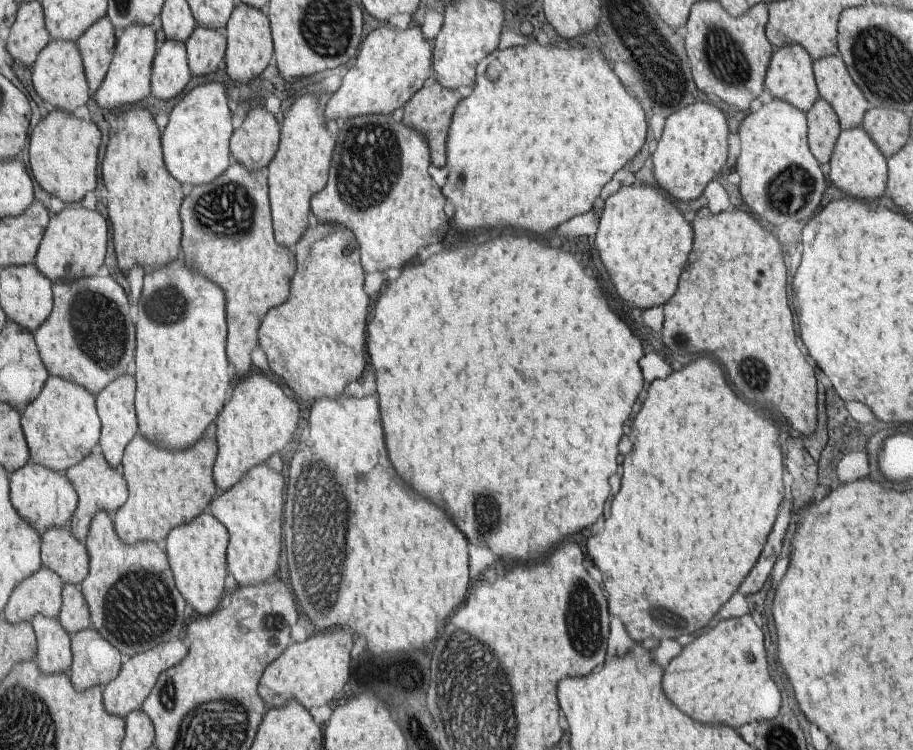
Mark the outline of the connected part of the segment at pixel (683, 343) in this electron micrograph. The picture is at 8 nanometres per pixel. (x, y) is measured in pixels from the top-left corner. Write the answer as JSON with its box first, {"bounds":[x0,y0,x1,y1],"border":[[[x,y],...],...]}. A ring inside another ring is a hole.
{"bounds":[662,206,818,436],"border":[[[706,206],[702,207],[695,214],[691,221],[693,227],[693,250],[694,254],[689,254],[690,266],[686,266],[686,274],[682,274],[682,286],[678,286],[678,292],[674,293],[674,298],[663,306],[664,324],[662,330],[662,340],[668,350],[672,350],[674,354],[712,354],[714,358],[718,358],[722,362],[722,366],[726,366],[726,372],[730,374],[730,380],[734,382],[736,390],[746,398],[746,400],[754,400],[762,406],[768,404],[770,412],[776,410],[776,414],[780,414],[788,424],[792,424],[794,430],[798,430],[800,434],[804,436],[812,436],[814,434],[814,428],[816,428],[816,416],[818,416],[818,390],[816,389],[816,377],[813,374],[814,370],[808,363],[808,360],[804,357],[804,354],[798,349],[796,344],[797,331],[794,330],[794,316],[790,311],[790,304],[788,304],[788,274],[786,271],[786,264],[784,264],[784,258],[782,258],[782,248],[780,248],[780,242],[768,232],[764,230],[762,224],[758,224],[758,220],[754,216],[750,216],[749,212],[740,211],[737,209],[730,209],[718,214],[714,214]],[[748,356],[750,360],[756,362],[756,366],[748,366]]]}

